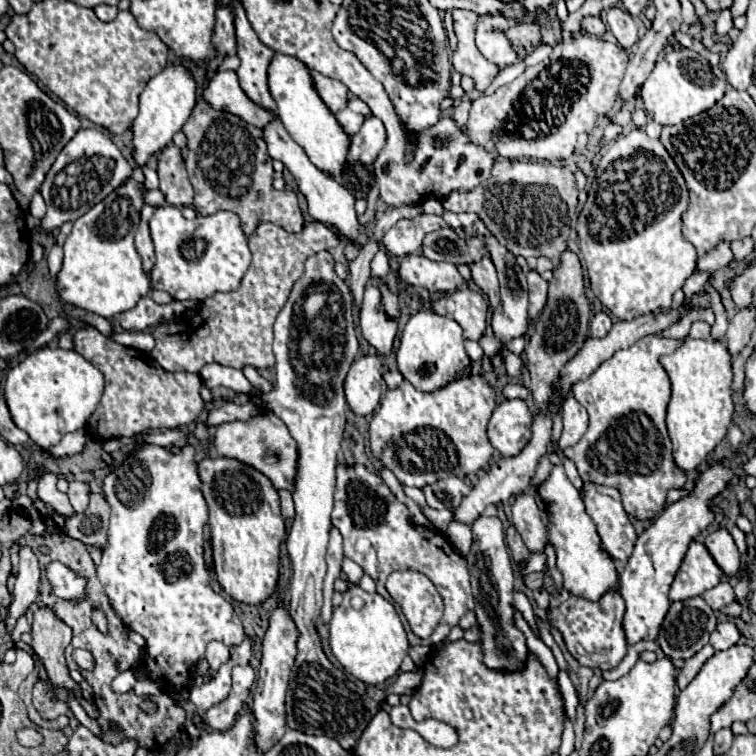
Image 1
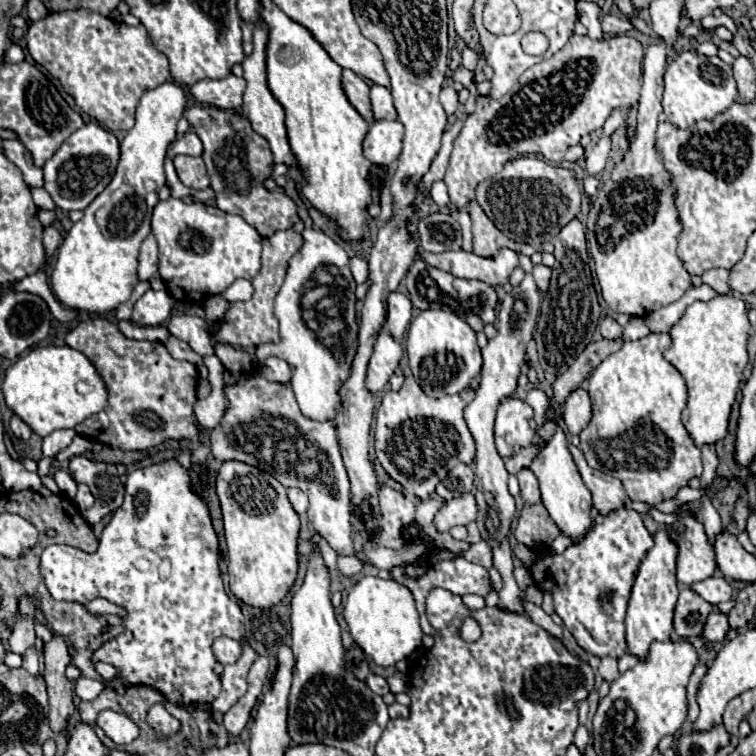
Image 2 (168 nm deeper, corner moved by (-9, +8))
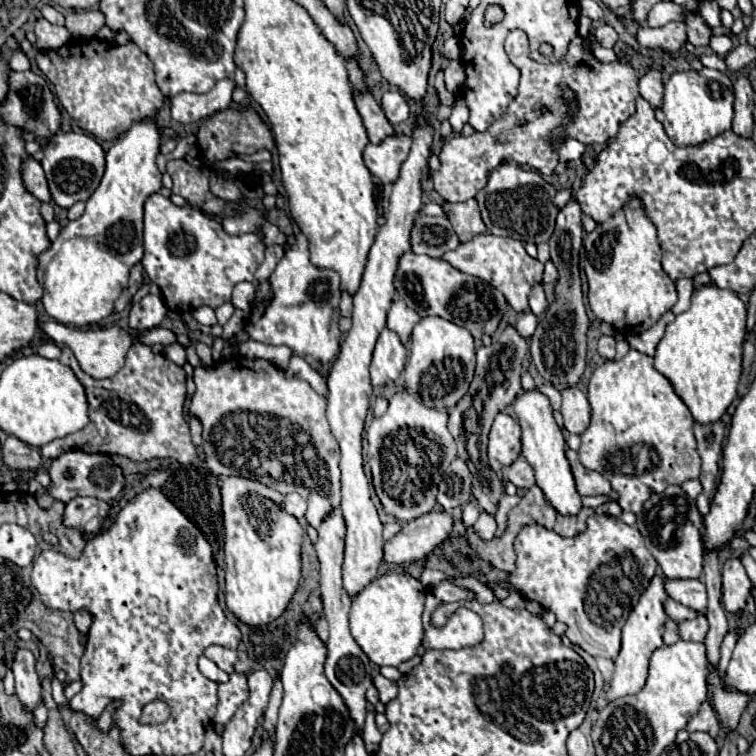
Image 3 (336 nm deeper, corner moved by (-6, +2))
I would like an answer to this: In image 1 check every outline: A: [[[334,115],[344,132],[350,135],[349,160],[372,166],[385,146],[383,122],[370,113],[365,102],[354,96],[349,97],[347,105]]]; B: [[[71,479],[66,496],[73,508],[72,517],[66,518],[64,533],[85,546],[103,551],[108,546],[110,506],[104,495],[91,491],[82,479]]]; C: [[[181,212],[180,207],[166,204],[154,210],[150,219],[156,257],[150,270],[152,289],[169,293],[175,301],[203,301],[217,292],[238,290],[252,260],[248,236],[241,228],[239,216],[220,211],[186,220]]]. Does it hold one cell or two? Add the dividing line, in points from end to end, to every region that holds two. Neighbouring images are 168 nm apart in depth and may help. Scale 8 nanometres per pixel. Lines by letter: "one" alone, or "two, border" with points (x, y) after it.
A: two, border (371, 114), (362, 122), (358, 130), (350, 135)
B: two, border (92, 492), (89, 495), (88, 506), (83, 511), (74, 513)
C: one

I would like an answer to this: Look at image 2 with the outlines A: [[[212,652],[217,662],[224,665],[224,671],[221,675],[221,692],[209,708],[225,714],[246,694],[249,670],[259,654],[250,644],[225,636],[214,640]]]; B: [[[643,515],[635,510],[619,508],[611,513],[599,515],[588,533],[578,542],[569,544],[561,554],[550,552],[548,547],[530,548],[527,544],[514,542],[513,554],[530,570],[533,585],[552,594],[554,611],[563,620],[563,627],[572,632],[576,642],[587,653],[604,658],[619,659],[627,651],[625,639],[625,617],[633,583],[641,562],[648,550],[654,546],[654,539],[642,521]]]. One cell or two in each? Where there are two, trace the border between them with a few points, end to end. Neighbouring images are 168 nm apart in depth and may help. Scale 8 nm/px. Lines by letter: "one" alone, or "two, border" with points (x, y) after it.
A: two, border (244, 643), (237, 660), (224, 665)
B: one

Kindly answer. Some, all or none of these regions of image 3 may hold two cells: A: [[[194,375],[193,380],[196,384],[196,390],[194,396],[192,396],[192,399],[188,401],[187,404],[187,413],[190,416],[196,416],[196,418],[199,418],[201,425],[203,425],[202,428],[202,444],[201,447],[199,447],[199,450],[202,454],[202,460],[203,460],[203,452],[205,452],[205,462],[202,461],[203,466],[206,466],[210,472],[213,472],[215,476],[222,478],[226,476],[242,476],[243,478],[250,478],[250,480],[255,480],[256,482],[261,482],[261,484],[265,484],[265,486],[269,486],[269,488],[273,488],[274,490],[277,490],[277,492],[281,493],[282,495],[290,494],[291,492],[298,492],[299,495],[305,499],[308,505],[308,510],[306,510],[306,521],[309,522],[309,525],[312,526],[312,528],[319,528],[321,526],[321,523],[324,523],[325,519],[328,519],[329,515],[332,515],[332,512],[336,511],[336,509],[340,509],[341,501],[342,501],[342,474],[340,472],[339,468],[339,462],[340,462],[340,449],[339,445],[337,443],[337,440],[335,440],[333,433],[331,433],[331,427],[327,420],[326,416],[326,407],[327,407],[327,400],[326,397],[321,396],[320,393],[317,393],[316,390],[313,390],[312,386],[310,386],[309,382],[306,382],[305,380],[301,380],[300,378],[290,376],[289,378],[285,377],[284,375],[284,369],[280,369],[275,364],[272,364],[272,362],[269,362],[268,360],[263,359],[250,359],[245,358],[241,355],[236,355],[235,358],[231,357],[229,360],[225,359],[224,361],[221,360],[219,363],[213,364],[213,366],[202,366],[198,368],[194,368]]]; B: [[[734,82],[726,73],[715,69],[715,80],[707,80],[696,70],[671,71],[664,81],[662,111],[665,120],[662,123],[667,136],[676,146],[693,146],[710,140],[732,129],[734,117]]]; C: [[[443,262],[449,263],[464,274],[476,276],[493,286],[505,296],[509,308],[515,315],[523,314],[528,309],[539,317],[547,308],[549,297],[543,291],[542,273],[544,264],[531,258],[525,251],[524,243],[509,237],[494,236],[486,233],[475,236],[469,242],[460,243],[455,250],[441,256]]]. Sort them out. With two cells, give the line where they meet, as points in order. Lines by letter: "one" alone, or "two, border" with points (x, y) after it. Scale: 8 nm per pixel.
A: one
B: one
C: two, border (538, 282), (535, 281), (531, 285), (531, 291), (527, 298), (529, 308)

